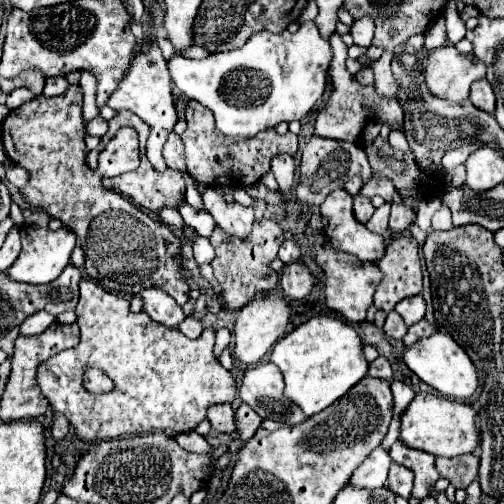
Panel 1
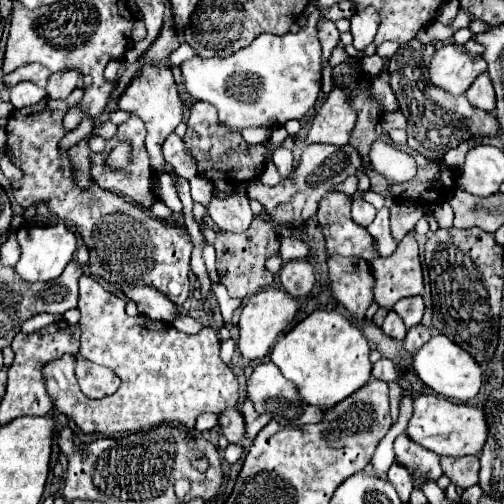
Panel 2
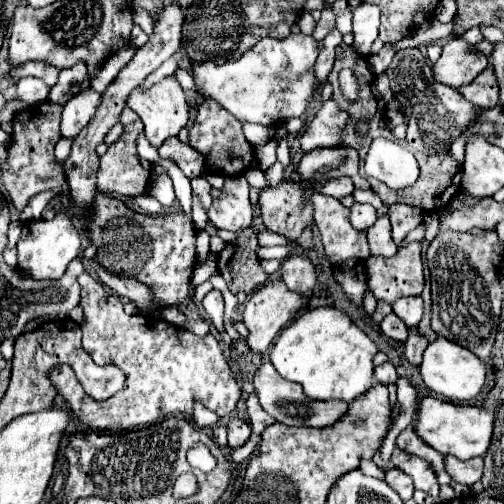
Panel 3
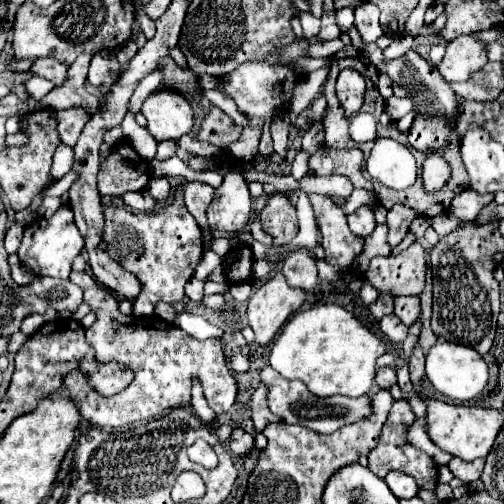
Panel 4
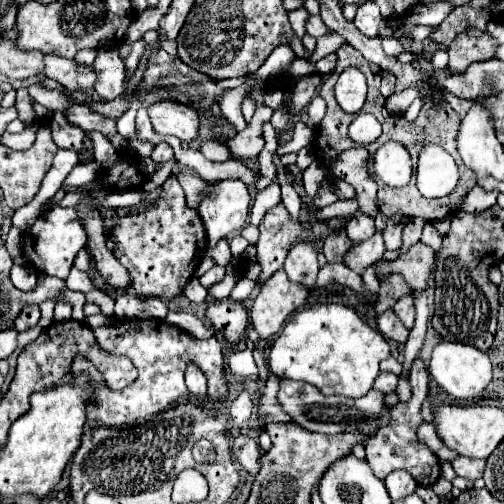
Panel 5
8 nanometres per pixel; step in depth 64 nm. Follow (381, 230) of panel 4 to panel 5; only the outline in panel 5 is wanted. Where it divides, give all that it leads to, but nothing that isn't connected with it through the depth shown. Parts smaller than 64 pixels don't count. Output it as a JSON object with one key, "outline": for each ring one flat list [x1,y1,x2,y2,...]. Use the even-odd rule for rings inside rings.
{"outline":[[376,232,374,236,370,236,368,240,360,242,356,248,352,248,352,252,348,252,348,268,364,274,364,270,374,264,378,258,382,258,382,254,386,252,386,244,382,238,382,232]]}

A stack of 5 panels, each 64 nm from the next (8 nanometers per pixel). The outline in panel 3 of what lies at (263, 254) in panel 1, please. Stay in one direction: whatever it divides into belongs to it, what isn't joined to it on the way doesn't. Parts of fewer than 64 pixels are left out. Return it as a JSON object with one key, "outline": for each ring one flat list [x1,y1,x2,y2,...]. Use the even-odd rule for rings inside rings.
{"outline":[[250,226,244,232,246,236,240,234,226,244,226,248,232,250,232,256,228,260,230,274,226,276,226,282,232,294,238,294,238,292,252,294,254,290,262,288,270,278,260,266,258,230]]}

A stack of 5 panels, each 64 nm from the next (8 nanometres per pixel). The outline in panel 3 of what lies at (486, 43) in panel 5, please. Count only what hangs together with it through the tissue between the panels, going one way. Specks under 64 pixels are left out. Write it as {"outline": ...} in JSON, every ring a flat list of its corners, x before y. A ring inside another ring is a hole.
{"outline":[[452,38,444,44,438,62,432,64,432,72,436,82,460,90,462,86,468,86,486,66,486,56,478,54,472,44,466,44,460,38]]}

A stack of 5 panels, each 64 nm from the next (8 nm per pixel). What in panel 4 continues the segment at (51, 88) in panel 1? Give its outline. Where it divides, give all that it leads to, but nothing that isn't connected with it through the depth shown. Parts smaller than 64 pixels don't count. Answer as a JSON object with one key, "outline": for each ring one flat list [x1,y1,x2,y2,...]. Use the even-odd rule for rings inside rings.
{"outline":[[78,56,76,62,68,68,68,76,62,86,56,86,42,98,44,108,54,108,54,110,66,110,74,106,86,106,86,110,92,114,96,112,100,100,98,96,90,94,86,90,86,74,90,66,92,56]]}

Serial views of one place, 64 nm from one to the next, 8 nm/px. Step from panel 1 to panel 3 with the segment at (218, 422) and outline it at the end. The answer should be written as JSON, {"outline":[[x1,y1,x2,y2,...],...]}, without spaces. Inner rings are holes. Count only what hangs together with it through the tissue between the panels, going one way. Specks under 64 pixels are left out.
{"outline":[[230,418,228,420,228,446,236,448,242,446,250,438,250,426,242,418]]}

